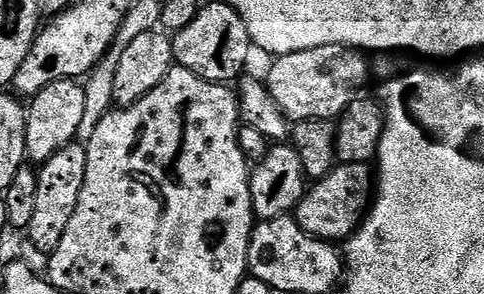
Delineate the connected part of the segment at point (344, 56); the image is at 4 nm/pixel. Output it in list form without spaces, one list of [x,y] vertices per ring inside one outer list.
[[[316,47],[310,51],[287,53],[276,56],[269,67],[267,86],[278,111],[290,121],[314,121],[313,119],[336,120],[349,107],[349,102],[358,98],[365,78],[371,75],[371,67],[365,64],[366,56],[352,47]]]

